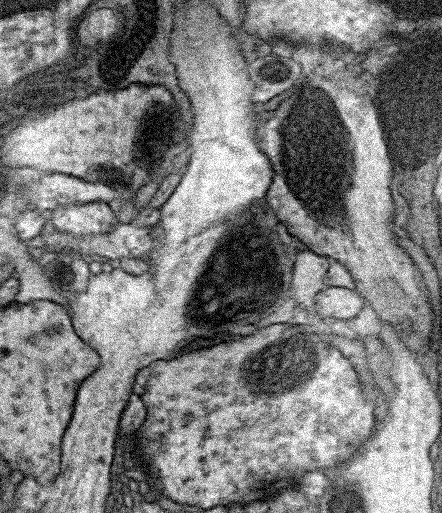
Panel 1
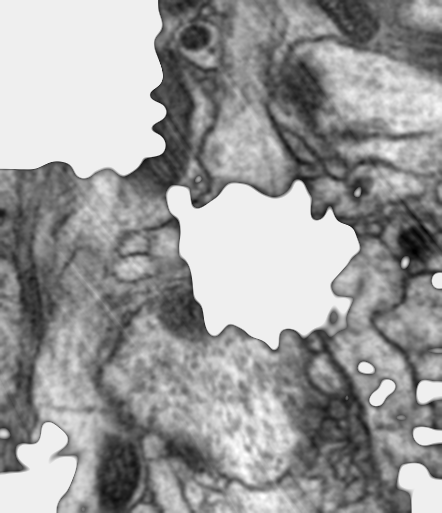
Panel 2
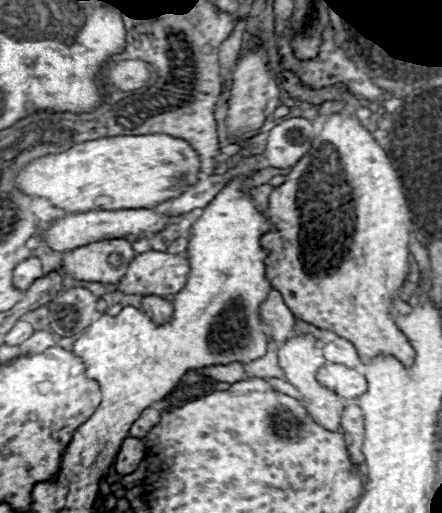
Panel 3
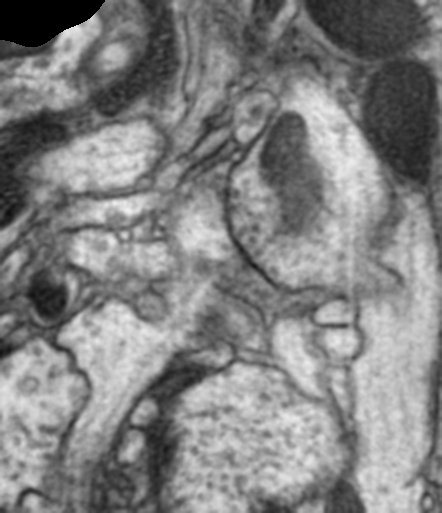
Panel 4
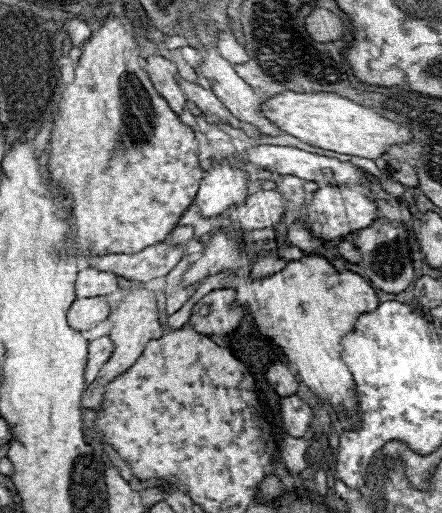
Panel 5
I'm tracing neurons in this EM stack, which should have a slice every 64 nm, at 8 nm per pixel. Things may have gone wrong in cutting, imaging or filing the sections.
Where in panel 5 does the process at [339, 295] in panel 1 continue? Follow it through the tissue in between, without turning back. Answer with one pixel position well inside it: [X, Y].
[85, 313]

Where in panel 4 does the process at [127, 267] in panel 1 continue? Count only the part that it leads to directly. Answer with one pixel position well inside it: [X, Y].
[148, 305]

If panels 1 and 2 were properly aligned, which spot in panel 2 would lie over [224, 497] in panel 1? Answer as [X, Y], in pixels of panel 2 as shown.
[231, 471]

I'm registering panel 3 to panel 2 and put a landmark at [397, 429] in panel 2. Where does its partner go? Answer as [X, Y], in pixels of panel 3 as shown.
[67, 509]

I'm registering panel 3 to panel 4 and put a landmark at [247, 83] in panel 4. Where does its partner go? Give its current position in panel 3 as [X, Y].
[283, 111]

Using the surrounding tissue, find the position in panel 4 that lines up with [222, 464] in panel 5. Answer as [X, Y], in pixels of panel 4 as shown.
[216, 481]

